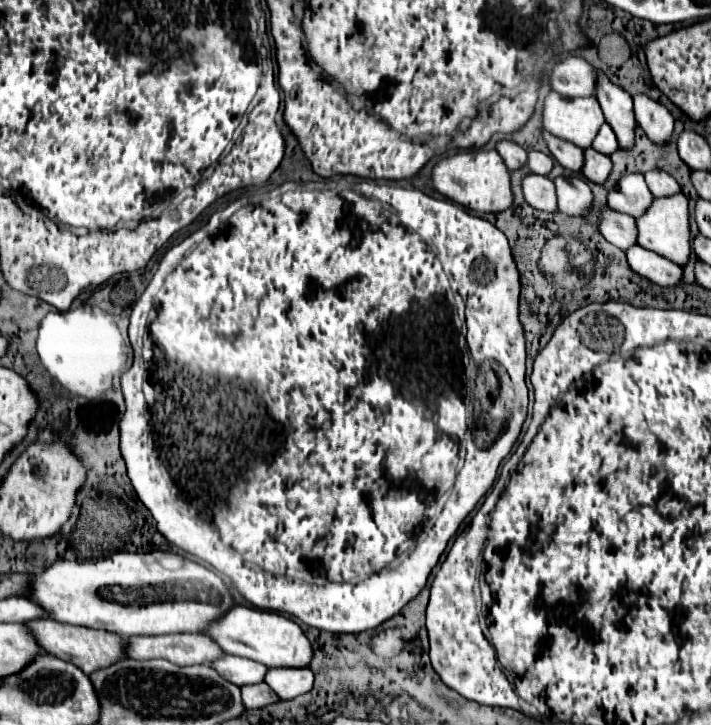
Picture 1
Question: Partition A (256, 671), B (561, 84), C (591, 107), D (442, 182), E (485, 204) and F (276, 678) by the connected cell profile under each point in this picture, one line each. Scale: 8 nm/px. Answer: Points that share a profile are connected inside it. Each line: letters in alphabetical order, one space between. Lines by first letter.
A
B
C
D E
F

